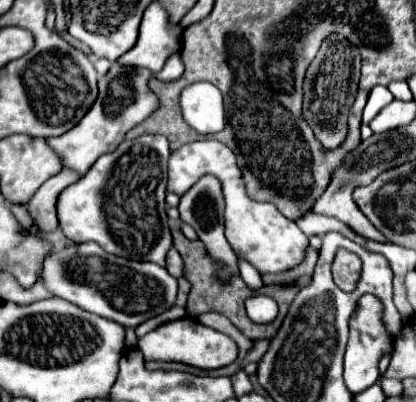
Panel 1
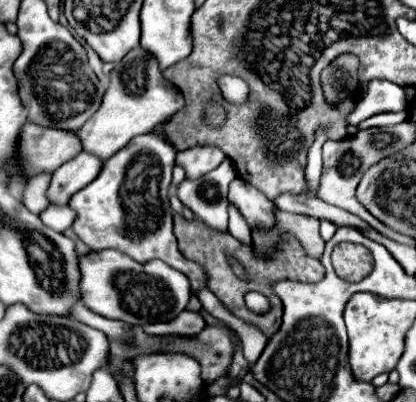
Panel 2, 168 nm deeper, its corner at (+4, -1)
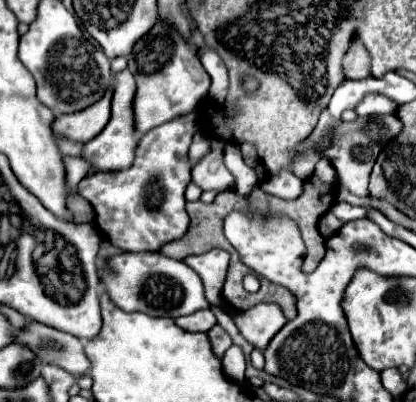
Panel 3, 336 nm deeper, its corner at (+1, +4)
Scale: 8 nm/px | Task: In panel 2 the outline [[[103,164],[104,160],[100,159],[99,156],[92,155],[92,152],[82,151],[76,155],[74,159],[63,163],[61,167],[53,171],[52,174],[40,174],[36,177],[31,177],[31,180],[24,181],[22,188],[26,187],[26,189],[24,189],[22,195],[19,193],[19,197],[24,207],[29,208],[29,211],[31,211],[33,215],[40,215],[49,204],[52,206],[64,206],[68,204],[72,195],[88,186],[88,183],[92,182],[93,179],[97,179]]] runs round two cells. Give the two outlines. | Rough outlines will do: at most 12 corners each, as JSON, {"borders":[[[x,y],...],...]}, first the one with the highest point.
{"borders":[[[80,152],[51,174],[46,197],[64,206],[97,179],[104,160]],[[51,174],[24,181],[19,197],[33,215],[49,206]]]}

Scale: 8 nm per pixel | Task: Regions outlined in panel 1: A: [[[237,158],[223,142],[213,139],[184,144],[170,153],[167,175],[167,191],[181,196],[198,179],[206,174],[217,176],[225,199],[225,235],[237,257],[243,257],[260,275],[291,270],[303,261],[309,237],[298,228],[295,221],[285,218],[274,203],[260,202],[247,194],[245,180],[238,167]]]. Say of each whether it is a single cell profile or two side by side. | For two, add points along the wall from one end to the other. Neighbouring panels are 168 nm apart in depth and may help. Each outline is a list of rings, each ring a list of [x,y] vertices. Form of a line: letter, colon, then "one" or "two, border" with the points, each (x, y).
A: one

